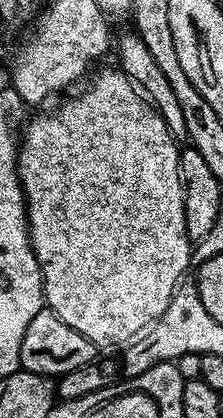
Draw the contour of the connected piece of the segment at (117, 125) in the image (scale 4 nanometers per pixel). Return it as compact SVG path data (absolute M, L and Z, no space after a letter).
M120 69L101 71L95 75L92 76L94 79L89 91L67 100L61 107L61 115L37 115L24 124L25 135L23 131L17 148L17 176L21 178L21 188L25 194L29 240L41 270L43 299L48 310L54 311L60 319L67 321L67 325L71 325L75 333L83 333L83 337L87 337L87 341L91 341L98 349L105 349L117 346L120 348L128 344L142 331L152 327L153 322L165 312L171 297L190 270L191 244L185 224L185 186L181 184L179 173L181 153L178 140L170 135L156 107L137 90L135 84Z

